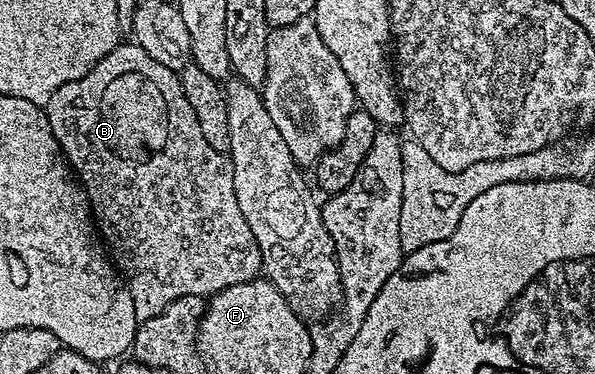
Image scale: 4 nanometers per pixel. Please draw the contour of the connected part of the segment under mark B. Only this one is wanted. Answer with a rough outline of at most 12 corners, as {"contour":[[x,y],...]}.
{"contour":[[120,44],[45,107],[140,322],[260,277],[179,74]]}

